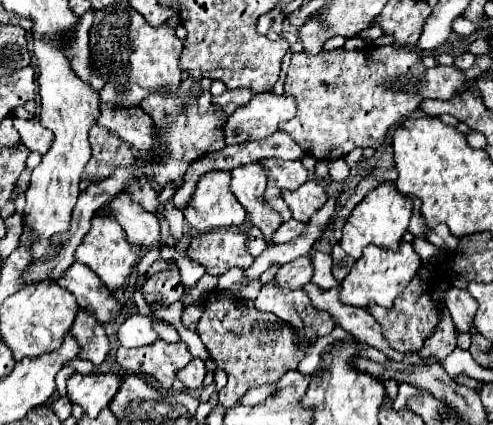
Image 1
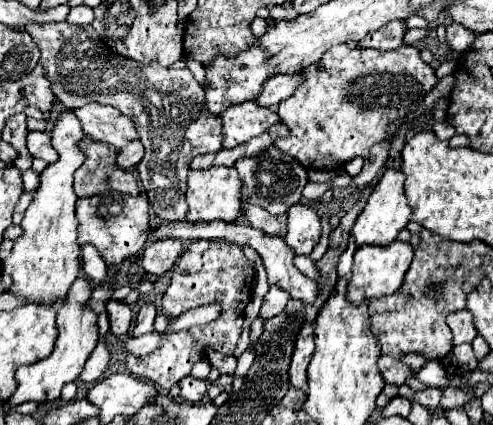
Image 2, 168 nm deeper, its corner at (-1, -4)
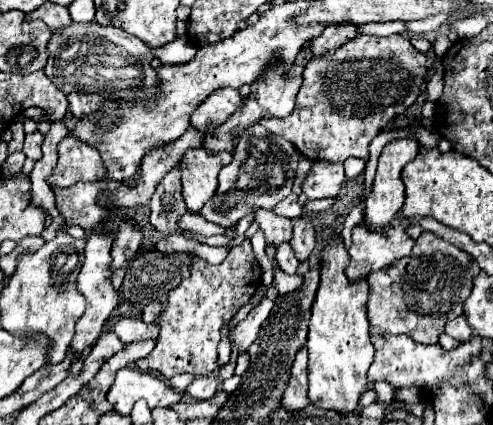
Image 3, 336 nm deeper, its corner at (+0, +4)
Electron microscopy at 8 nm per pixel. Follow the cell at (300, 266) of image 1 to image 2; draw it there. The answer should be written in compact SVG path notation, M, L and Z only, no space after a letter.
M275 284L275 286L269 288L269 292L267 292L267 296L265 296L265 302L263 302L259 314L261 314L263 318L277 316L277 314L281 314L281 312L285 310L287 302L289 302L289 292L285 292L283 288L279 288L279 286Z

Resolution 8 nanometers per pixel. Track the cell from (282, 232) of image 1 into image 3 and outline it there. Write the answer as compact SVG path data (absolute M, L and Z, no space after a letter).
M278 270L276 276L274 276L274 286L278 288L280 294L294 292L296 288L300 288L300 284L302 284L302 278L296 276L296 274L294 274L294 276L288 276L288 274L284 274L282 270Z

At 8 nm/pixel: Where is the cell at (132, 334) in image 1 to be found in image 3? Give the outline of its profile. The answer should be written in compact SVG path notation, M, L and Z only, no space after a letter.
M150 302L150 304L144 308L142 320L144 320L146 324L152 324L152 322L160 316L160 312L162 312L162 304L160 304L160 302Z

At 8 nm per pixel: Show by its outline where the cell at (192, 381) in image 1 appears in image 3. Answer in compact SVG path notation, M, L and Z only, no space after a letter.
M214 374L212 376L200 376L186 388L186 392L194 400L208 400L218 392L218 378Z

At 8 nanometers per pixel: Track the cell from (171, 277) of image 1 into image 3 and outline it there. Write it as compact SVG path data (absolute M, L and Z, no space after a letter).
M66 136L58 144L58 164L46 182L52 186L70 186L100 178L104 178L104 164L96 148L80 142L74 136Z

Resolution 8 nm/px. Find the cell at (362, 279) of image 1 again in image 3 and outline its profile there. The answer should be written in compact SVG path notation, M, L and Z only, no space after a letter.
M362 224L352 230L352 246L348 248L350 262L346 268L348 280L358 280L370 272L388 268L394 260L410 256L414 240L402 226L368 232Z

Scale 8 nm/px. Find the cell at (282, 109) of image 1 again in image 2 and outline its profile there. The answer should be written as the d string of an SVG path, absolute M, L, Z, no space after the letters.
M255 102L233 104L221 114L223 122L223 148L235 148L247 140L261 136L273 124L279 124L279 116L271 108L261 108Z

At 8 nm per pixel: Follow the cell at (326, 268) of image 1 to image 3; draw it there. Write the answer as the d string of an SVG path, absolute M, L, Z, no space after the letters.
M280 244L280 246L276 248L276 262L278 262L278 266L280 266L286 274L294 274L296 268L298 268L298 264L300 264L300 262L296 260L290 244Z

